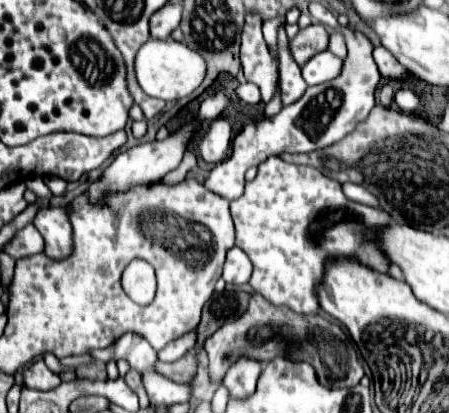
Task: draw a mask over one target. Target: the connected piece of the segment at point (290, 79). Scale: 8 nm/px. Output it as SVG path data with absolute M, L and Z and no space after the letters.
M284 24L278 28L278 54L280 54L280 86L282 86L282 102L284 106L296 102L308 88L300 74L300 66L292 60L288 50L288 36Z

